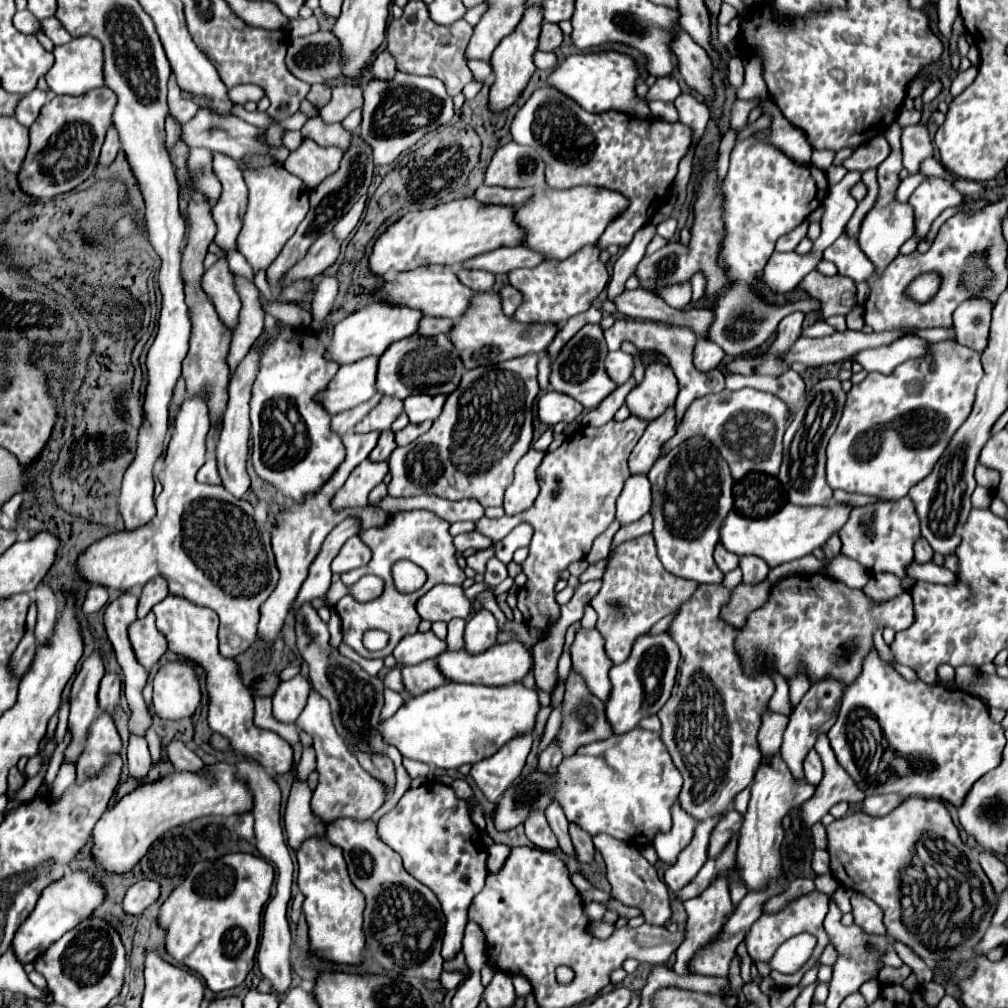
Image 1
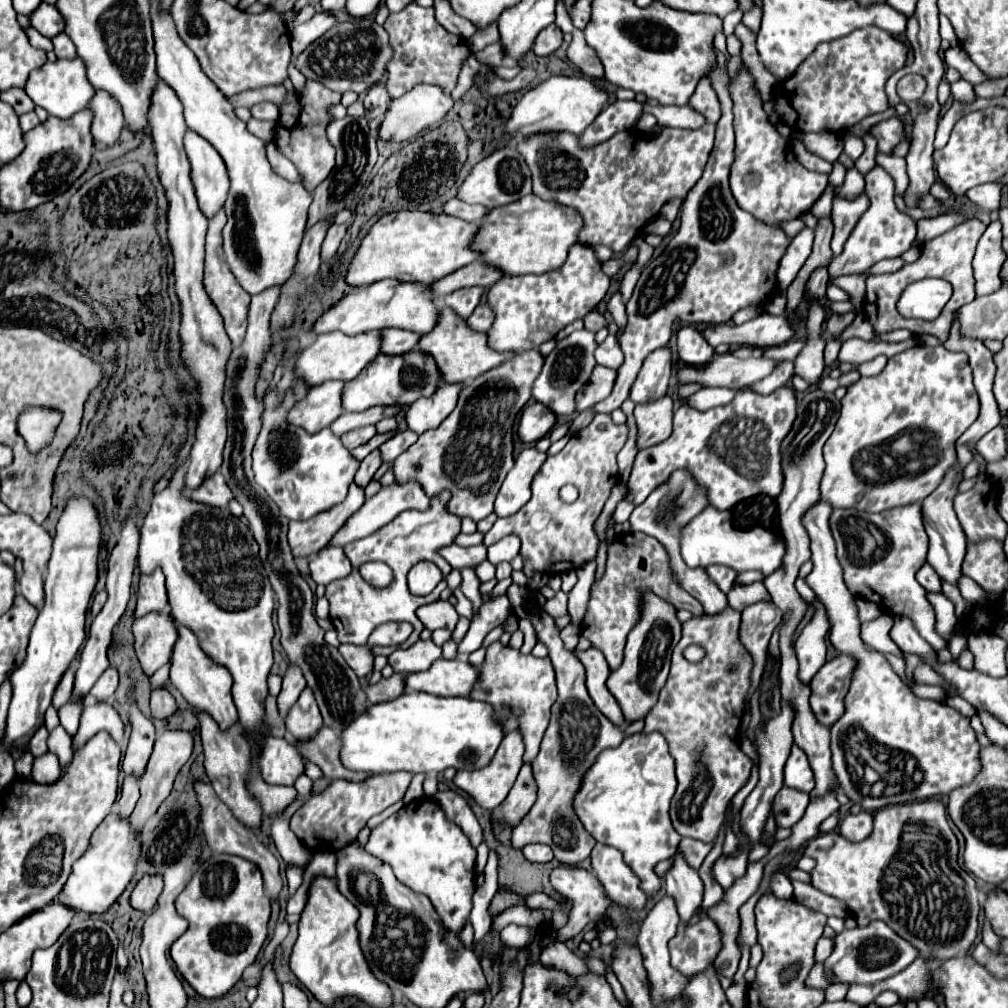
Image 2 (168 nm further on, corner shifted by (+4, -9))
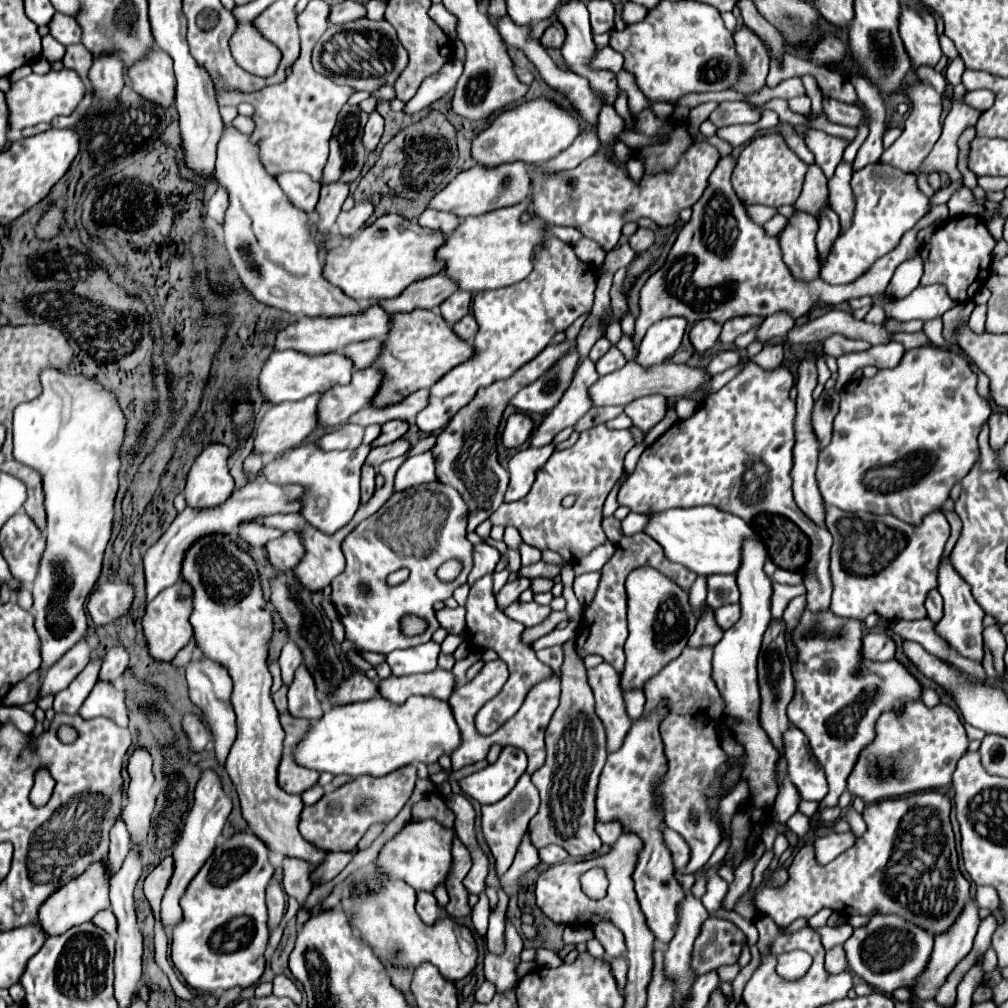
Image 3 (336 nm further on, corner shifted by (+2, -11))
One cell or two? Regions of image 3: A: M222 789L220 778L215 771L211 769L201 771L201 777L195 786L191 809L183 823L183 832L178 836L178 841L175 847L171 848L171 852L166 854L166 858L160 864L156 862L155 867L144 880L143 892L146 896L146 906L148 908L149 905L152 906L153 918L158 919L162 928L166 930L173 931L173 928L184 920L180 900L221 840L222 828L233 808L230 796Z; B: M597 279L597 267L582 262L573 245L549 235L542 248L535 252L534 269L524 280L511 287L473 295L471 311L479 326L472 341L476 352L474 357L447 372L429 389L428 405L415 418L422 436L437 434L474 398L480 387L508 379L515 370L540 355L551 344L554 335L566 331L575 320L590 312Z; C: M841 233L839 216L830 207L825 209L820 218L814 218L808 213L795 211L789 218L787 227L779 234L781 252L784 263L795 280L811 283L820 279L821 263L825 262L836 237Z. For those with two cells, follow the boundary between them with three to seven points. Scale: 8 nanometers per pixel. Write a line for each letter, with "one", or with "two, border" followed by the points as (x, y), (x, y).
A: two, border (170, 853), (173, 865), (172, 872), (160, 900), (158, 918)
B: one
C: two, border (817, 218), (818, 227), (814, 241), (818, 259), (821, 262)

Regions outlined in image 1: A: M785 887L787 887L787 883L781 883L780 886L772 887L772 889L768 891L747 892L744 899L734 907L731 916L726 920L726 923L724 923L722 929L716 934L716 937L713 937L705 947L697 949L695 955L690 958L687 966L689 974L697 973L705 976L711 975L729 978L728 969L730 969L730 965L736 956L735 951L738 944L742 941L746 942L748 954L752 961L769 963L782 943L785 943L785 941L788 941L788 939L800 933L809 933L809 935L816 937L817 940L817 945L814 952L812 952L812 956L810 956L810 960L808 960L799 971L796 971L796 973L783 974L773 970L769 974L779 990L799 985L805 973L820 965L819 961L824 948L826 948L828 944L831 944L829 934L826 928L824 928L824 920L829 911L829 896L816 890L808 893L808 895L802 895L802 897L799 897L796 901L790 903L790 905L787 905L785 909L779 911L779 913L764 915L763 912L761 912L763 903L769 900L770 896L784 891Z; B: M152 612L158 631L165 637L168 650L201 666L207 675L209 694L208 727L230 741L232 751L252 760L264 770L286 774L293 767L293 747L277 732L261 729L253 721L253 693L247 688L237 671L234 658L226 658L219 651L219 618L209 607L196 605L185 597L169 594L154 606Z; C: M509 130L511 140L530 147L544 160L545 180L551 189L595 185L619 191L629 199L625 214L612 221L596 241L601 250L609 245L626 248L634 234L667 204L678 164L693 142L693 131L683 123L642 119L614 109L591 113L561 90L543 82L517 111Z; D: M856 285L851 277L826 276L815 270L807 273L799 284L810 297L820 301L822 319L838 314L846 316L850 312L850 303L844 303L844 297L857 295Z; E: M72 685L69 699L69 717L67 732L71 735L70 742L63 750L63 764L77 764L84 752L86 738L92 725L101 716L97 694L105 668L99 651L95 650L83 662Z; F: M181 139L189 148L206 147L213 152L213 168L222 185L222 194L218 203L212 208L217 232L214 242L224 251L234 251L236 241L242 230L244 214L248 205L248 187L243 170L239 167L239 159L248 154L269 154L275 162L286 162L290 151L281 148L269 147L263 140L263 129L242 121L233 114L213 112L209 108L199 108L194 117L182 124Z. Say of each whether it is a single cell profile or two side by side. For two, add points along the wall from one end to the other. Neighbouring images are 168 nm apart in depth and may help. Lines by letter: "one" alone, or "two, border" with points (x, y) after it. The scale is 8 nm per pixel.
A: two, border (762, 913), (750, 926), (744, 940)
B: one
C: one
D: one
E: one
F: two, border (213, 152), (222, 152), (238, 162)

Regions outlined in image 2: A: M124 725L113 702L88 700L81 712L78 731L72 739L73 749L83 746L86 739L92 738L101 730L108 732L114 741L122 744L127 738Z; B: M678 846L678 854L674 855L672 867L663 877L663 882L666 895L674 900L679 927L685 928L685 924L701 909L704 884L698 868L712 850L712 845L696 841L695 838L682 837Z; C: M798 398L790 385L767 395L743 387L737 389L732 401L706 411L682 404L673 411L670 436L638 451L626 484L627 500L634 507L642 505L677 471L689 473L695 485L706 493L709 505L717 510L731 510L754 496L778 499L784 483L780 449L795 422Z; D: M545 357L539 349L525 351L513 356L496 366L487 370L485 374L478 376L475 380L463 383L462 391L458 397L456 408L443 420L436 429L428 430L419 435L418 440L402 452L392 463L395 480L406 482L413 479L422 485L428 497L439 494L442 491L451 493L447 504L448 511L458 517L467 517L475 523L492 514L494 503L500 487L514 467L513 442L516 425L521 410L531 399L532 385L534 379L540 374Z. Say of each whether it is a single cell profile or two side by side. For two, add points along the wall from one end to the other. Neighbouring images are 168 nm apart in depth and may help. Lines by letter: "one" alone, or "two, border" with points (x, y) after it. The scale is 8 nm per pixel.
A: one
B: two, border (678, 854), (687, 863), (697, 871)
C: one
D: one

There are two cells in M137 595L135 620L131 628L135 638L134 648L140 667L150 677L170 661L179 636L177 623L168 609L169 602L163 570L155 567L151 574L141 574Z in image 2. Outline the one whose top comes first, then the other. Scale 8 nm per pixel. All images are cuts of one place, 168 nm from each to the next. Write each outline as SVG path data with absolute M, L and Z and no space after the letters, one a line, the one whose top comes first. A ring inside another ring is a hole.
M155 567L151 574L141 574L137 593L135 618L150 611L162 611L169 607L163 570Z
M150 611L132 623L134 648L140 667L149 677L170 661L178 640L177 623L171 611Z

